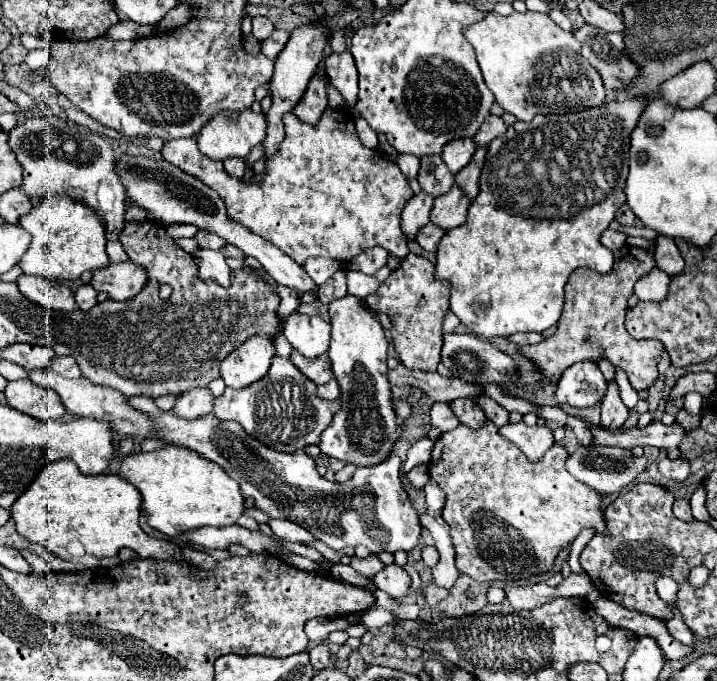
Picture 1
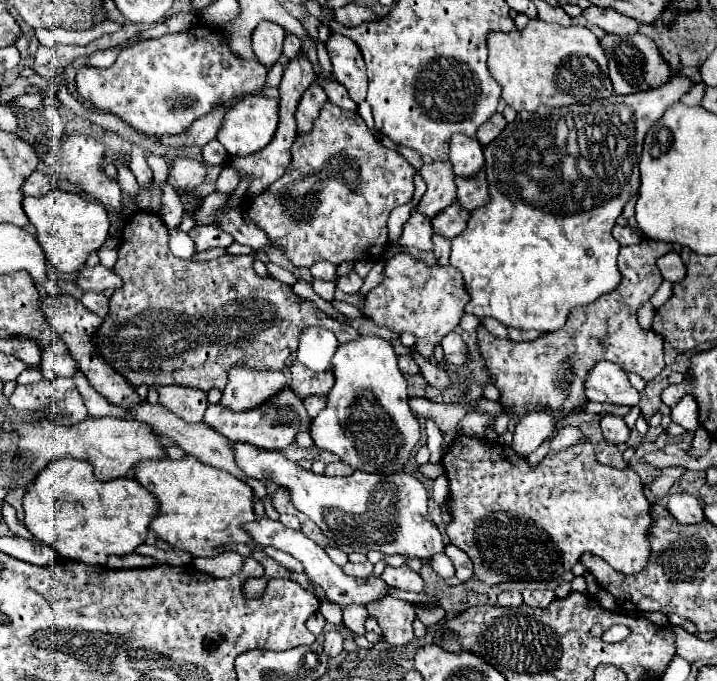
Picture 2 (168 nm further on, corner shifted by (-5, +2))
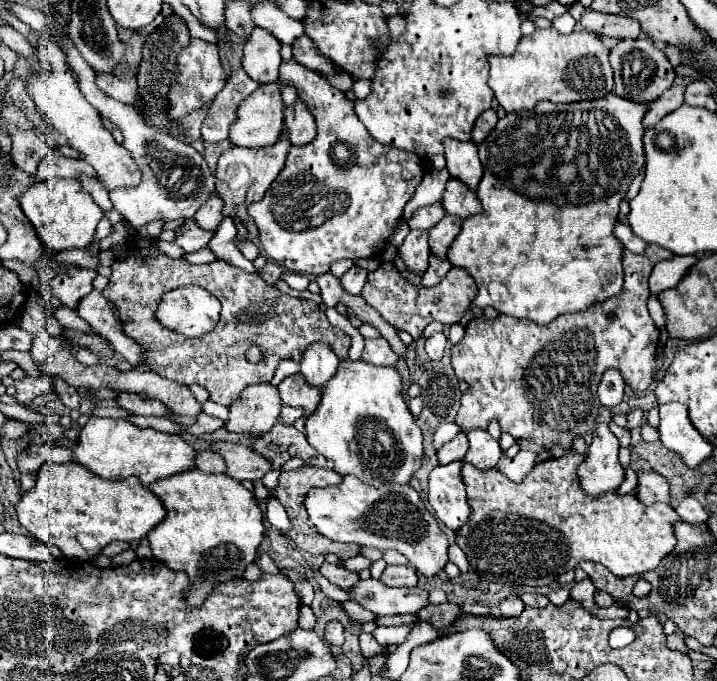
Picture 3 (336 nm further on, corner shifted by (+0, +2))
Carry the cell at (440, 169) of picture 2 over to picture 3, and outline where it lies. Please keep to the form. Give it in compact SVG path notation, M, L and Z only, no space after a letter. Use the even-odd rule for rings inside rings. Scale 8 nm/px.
M435 203L435 205L427 205L427 207L421 207L413 213L413 217L407 221L409 229L421 229L421 231L429 231L433 225L437 225L441 221L441 217L445 215L441 203Z

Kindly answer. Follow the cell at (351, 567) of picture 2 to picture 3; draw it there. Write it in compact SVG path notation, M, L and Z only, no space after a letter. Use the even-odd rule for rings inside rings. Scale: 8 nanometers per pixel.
M323 563L319 571L321 571L321 575L323 575L329 583L333 583L333 585L337 585L337 587L341 587L341 589L351 589L351 587L359 581L359 575L347 571L343 565Z

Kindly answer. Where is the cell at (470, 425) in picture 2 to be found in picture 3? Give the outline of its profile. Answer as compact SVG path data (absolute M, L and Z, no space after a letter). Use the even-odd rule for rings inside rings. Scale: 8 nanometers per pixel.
M649 245L643 255L625 251L625 285L617 297L609 297L607 301L593 305L583 313L559 315L545 327L535 325L527 319L515 319L507 315L499 315L495 319L487 319L485 315L475 317L465 327L465 337L461 339L461 343L451 347L453 371L459 379L469 383L469 389L461 397L461 409L455 417L455 421L463 427L463 433L469 433L475 427L487 429L487 425L495 419L501 423L501 429L511 433L515 439L527 439L545 449L551 449L555 445L571 449L573 439L595 429L595 421L601 409L597 399L597 385L607 369L621 371L625 384L634 393L643 393L645 389L649 389L655 381L655 353L659 345L659 329L655 327L647 311L647 279L655 263L671 257L673 253L659 245Z

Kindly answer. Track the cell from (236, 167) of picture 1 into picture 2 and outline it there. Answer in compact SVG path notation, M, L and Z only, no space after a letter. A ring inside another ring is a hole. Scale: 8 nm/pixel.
M226 165L216 181L216 189L222 191L222 193L228 193L228 191L234 191L240 183L240 173L236 173L236 169L232 169L232 165Z

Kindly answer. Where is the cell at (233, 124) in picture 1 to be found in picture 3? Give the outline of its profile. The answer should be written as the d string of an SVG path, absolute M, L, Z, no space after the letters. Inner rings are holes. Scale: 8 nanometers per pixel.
M279 83L259 85L247 99L243 99L243 103L237 111L237 121L231 127L229 139L235 145L241 145L241 147L267 147L267 145L273 145L285 129L283 111L285 111L285 103L281 99Z

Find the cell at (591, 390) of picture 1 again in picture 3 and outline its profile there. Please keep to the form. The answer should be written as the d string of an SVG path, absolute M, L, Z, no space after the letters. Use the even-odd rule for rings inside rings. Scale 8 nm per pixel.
M607 369L599 383L599 401L605 407L615 407L623 401L625 381L617 369Z

